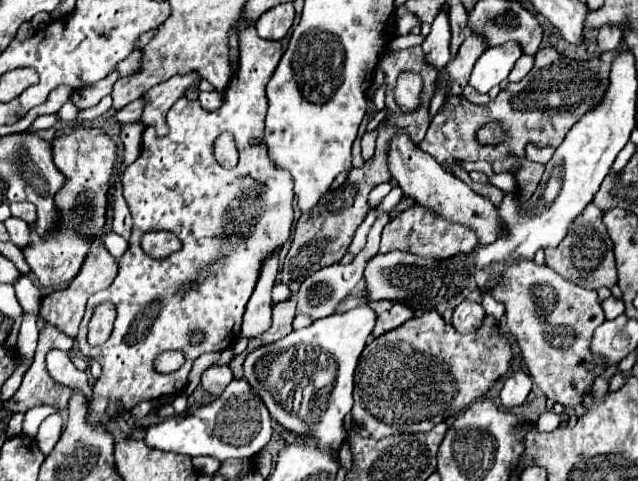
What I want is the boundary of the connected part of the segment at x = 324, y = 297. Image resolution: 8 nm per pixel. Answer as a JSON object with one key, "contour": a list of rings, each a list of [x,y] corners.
{"contour":[[[381,216],[381,218],[373,224],[371,236],[367,238],[367,246],[355,256],[355,260],[353,260],[351,264],[347,264],[347,266],[343,266],[343,264],[331,264],[331,268],[321,268],[319,272],[311,274],[309,278],[305,278],[305,280],[301,282],[301,288],[295,292],[295,302],[297,302],[297,312],[299,312],[299,314],[305,314],[305,316],[309,316],[309,318],[313,318],[313,320],[317,320],[317,318],[327,318],[327,316],[335,314],[339,302],[341,302],[343,298],[347,298],[347,296],[355,290],[357,282],[363,278],[365,262],[367,262],[371,256],[375,256],[375,252],[379,250],[381,230],[383,230],[387,218],[389,218],[389,216]]]}

